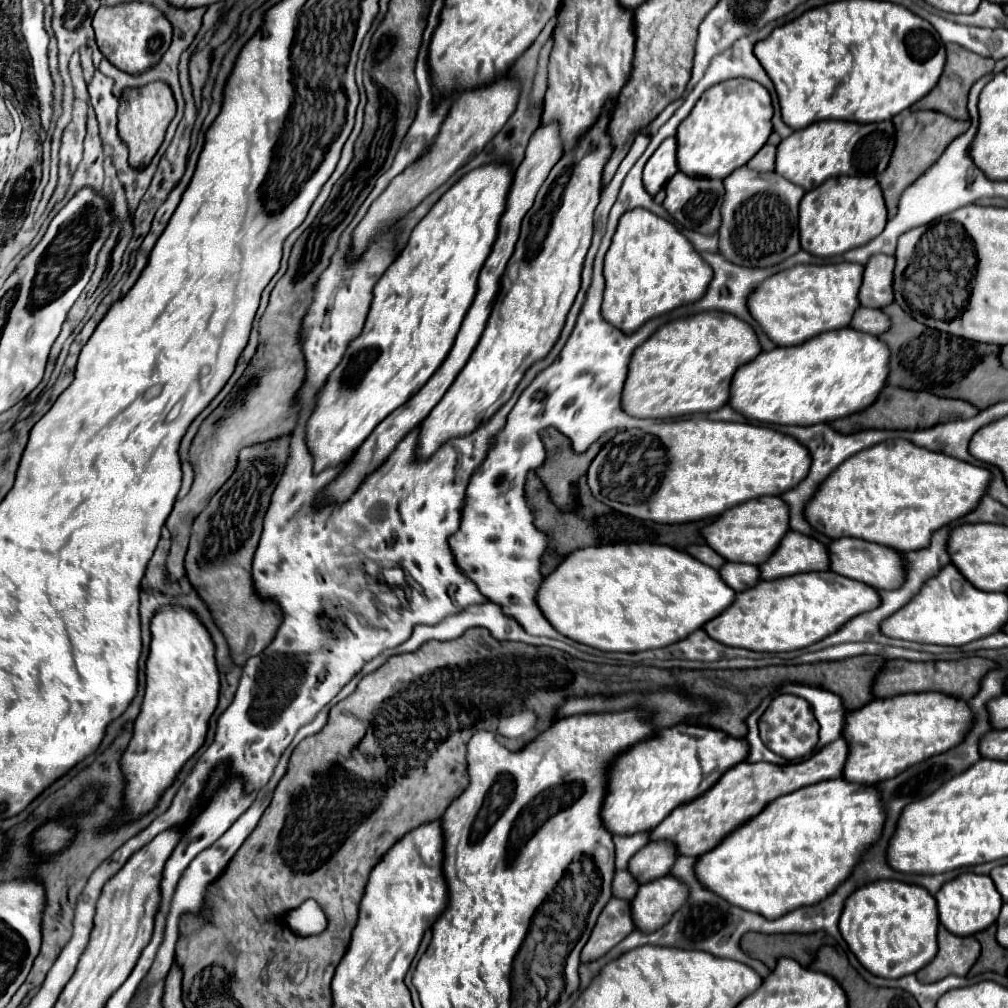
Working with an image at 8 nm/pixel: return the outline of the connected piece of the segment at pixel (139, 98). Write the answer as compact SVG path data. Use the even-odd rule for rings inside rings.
M153 81L143 87L129 87L119 97L119 135L129 147L131 167L143 169L151 163L163 143L167 125L175 117L175 97L165 81Z

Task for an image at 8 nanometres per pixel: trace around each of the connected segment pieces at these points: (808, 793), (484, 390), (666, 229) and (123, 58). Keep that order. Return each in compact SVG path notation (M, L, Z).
M845 779L819 781L775 799L761 811L761 815L735 829L713 851L701 855L695 871L707 889L729 903L759 913L765 919L777 919L797 907L819 903L831 895L845 879L849 879L853 869L861 863L863 853L879 841L883 825L885 803L881 803L881 797L877 795L877 785L857 787L857 783L845 783Z
M609 101L605 109L607 111L577 141L575 149L567 151L557 161L557 165L551 169L549 177L545 179L543 187L539 189L535 205L525 215L521 225L521 235L515 245L515 253L511 255L507 271L501 279L501 289L495 299L493 311L489 315L487 327L479 339L479 345L475 347L461 375L457 375L453 387L449 387L449 391L443 395L437 407L433 407L433 411L421 423L421 439L419 439L421 457L433 455L441 447L441 443L445 443L447 439L467 435L475 431L483 421L487 421L513 395L525 369L529 369L529 365L535 363L537 359L543 359L551 351L553 343L557 341L561 327L565 325L565 317L581 285L581 269L583 269L583 261L593 237L593 211L599 203L599 193L601 193L601 175L613 149L611 137L609 137L609 121L611 121L609 111L613 109L613 103Z
M637 209L621 215L605 255L605 293L601 317L625 333L683 303L703 297L713 271L677 227L651 211Z
M145 1L117 3L117 7L99 7L93 17L93 29L99 51L125 73L143 73L153 67L171 45L171 23Z

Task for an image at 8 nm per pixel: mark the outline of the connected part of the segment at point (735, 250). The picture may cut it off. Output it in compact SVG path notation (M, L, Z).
M749 167L733 171L723 179L725 199L721 203L719 251L735 265L771 267L795 255L799 247L797 209L803 189L789 183L775 171L759 173Z

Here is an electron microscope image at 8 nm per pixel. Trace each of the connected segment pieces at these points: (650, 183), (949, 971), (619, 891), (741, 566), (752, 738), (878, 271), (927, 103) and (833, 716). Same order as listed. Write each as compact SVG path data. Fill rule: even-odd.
M669 137L657 147L657 151L645 163L643 183L649 195L657 195L663 189L663 185L679 171L675 153L677 153L677 139Z
M939 925L937 941L939 953L925 969L917 973L917 979L921 983L935 983L947 975L965 977L981 953L979 941L975 937L957 937L943 925Z
M627 869L615 873L615 879L613 879L613 895L615 897L633 899L637 889L639 889L639 883L637 883L637 879Z
M725 563L719 569L719 575L737 593L757 585L757 581L759 581L759 569L755 565L745 565L745 563Z
M757 711L747 719L747 725L749 725L749 733L747 733L747 741L749 741L749 757L747 761L749 763L757 763L757 761L767 761L767 763L773 763L776 765L785 765L789 761L781 759L779 755L775 755L773 751L769 751L763 741L759 739L759 729L757 729Z
M873 255L863 271L861 281L861 307L881 309L893 301L893 267L895 259L889 255Z
M945 45L945 51L947 51L947 59L945 59L945 69L941 73L939 83L933 87L933 91L929 91L923 99L919 99L919 103L913 105L911 109L913 111L935 109L935 111L945 113L945 115L955 117L955 119L969 119L969 115L967 115L967 93L979 77L993 71L995 61L981 57L981 55L975 55L975 53L971 53L971 51L967 51L965 47L959 47L959 45Z
M787 685L787 693L793 693L797 697L803 697L815 713L815 719L821 725L819 740L815 752L825 747L827 743L841 737L841 731L845 727L847 709L843 707L841 699L825 689L813 689L807 685Z

